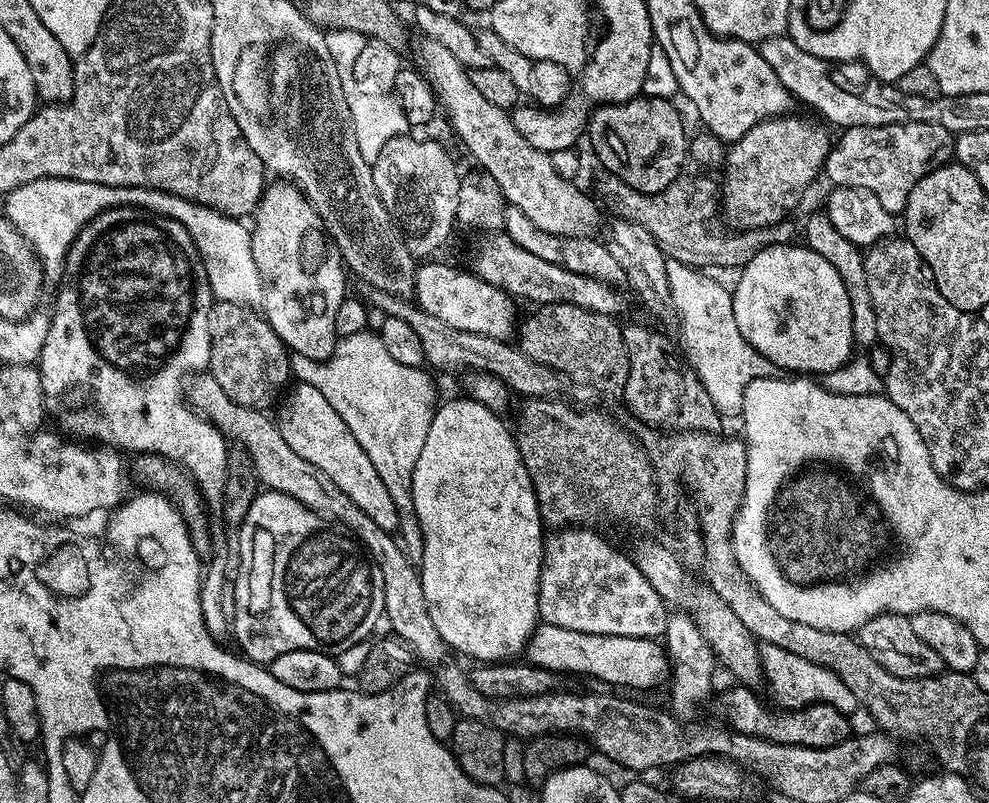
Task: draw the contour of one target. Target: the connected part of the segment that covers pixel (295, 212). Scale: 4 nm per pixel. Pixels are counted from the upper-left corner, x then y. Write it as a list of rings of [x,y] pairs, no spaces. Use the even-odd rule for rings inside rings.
[[[291,182],[276,183],[280,184],[269,183],[260,197],[254,213],[260,225],[251,229],[254,262],[258,262],[258,274],[262,274],[262,308],[285,348],[326,361],[334,347],[332,319],[342,299],[342,261],[319,222],[320,215],[303,192]]]

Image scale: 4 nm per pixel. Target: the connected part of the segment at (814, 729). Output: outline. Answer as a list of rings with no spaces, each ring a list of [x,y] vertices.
[[[748,686],[728,688],[716,700],[716,712],[731,731],[758,736],[775,744],[797,744],[803,748],[838,746],[853,735],[850,716],[830,704],[812,704],[795,710],[780,710],[775,716]]]

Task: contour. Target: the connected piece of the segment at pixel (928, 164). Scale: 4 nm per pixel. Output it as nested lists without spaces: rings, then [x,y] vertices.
[[[930,122],[845,128],[824,160],[823,175],[842,188],[870,190],[893,214],[903,213],[910,190],[925,174],[949,163],[954,156],[954,134]]]

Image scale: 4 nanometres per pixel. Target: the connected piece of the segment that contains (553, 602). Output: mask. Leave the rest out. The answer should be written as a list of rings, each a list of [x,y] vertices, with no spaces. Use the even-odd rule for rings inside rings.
[[[588,526],[561,527],[547,537],[538,594],[540,620],[554,626],[566,626],[566,630],[582,630],[582,634],[610,634],[647,640],[663,637],[670,615],[669,605],[658,594],[658,590],[646,582],[646,574],[638,570],[635,559],[629,553],[627,556],[619,552],[614,545],[592,531],[596,530]]]

